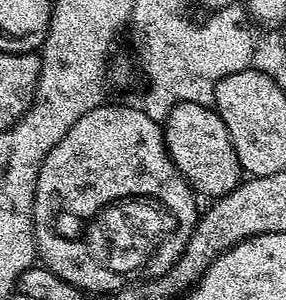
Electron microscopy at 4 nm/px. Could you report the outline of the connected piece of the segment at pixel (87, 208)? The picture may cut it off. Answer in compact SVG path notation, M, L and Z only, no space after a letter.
M104 103L93 111L85 111L65 131L65 139L45 155L37 175L35 200L42 204L44 201L48 210L62 211L72 218L94 218L107 205L131 197L155 198L173 207L178 228L160 242L153 254L157 267L170 269L186 250L191 231L201 216L200 206L195 206L196 194L171 162L160 122L149 119L141 107Z

